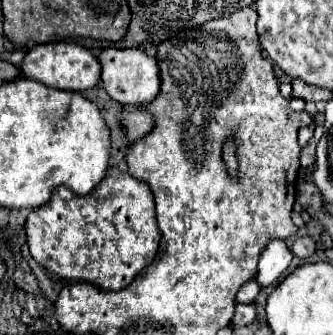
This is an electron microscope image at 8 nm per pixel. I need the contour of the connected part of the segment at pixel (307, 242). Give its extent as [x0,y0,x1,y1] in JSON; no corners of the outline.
[292,237,316,259]

